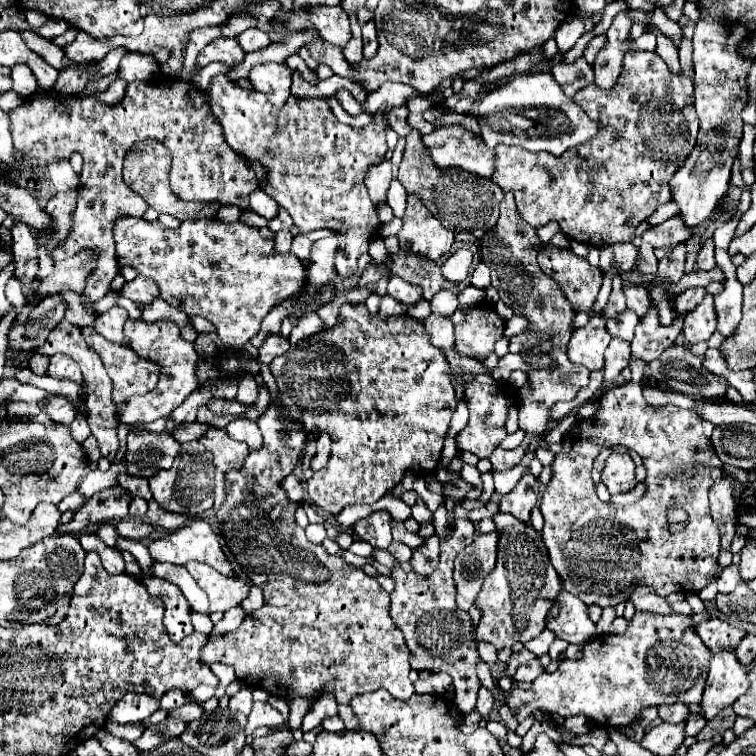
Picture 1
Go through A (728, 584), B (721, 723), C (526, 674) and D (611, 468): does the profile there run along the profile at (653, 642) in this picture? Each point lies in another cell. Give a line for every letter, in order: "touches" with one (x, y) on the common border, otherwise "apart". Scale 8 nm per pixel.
A: apart
B: apart
C: touches (537, 677)
D: apart

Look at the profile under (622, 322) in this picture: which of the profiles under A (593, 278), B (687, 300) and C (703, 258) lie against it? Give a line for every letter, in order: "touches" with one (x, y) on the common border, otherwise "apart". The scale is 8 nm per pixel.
A: apart
B: apart
C: apart

